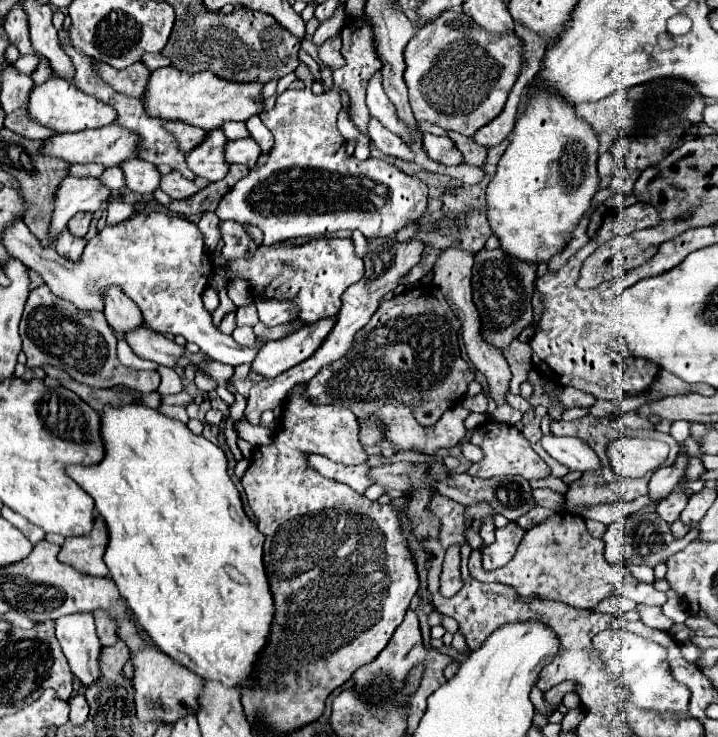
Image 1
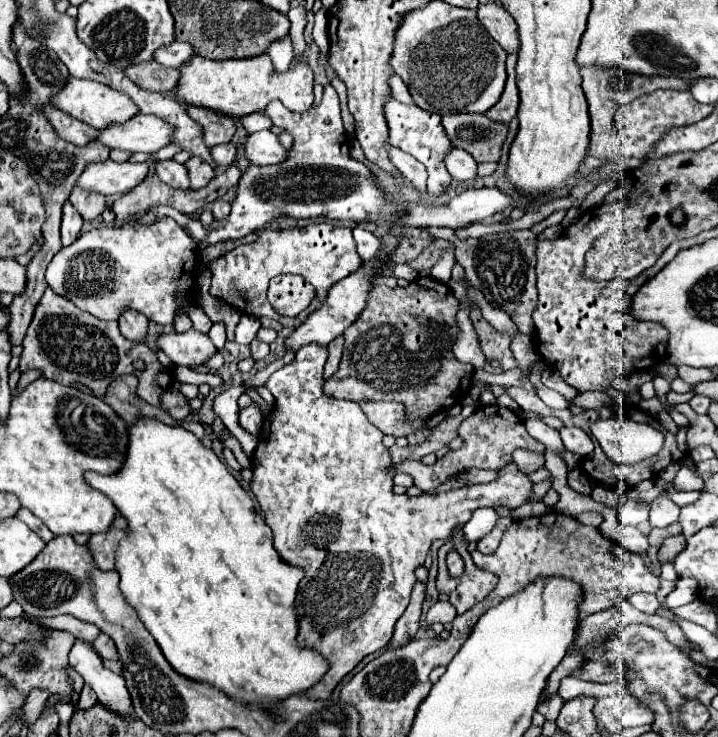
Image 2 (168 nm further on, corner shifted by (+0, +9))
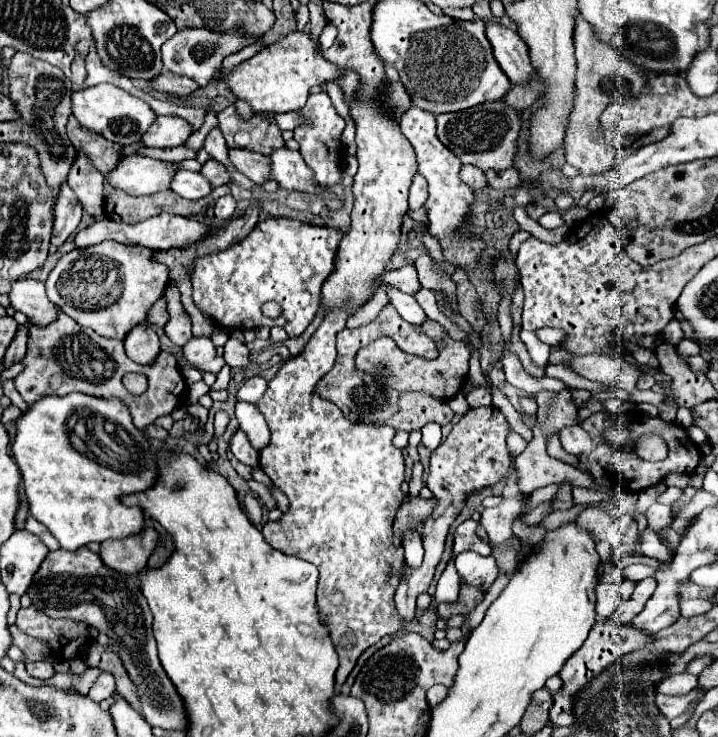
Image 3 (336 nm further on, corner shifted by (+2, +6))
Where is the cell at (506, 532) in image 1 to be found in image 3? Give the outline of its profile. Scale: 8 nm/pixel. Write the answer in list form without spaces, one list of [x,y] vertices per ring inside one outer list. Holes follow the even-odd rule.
[[[466,520],[462,522],[456,532],[454,532],[454,554],[460,554],[467,550],[477,552],[482,556],[488,556],[492,553],[492,549],[488,546],[488,542],[484,542],[478,534],[476,528],[480,526],[480,522],[476,520]]]

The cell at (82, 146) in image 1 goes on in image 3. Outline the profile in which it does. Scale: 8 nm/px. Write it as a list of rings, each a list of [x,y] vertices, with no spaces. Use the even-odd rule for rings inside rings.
[[[156,116],[156,120],[150,124],[150,128],[142,134],[142,144],[146,148],[182,146],[190,134],[192,134],[192,128],[182,118]]]

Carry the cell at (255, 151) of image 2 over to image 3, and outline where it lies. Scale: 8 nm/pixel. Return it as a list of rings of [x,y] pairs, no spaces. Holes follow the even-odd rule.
[[[284,146],[276,148],[270,154],[270,172],[284,190],[312,190],[312,194],[326,200],[330,210],[342,206],[342,200],[332,196],[328,190],[316,190],[316,186],[312,186],[312,172],[308,170],[308,166],[304,166],[298,150],[288,150]]]

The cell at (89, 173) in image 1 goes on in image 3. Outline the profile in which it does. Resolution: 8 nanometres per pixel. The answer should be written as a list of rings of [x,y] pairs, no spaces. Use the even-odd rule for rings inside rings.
[[[186,146],[176,148],[140,148],[136,154],[150,156],[154,160],[166,160],[166,162],[180,162],[184,158],[194,158],[196,150],[188,150]]]

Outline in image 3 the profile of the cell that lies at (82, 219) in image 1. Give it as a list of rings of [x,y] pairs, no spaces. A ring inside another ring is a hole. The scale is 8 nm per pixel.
[[[78,154],[68,174],[68,184],[74,190],[84,212],[94,220],[102,220],[104,218],[104,176],[92,166],[92,162],[88,162],[88,158],[84,158],[84,154]]]

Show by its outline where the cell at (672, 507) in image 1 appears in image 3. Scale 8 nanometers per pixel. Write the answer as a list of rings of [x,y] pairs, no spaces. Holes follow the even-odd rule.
[[[652,504],[648,510],[646,510],[646,518],[648,518],[648,528],[654,530],[654,532],[660,532],[664,528],[668,528],[672,524],[672,508],[670,506],[664,506],[664,504]]]

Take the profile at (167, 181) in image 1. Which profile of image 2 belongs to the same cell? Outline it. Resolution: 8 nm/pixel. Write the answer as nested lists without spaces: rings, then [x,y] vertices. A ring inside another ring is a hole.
[[[192,157],[186,163],[186,169],[188,169],[188,177],[190,177],[190,183],[192,183],[192,189],[206,187],[216,175],[214,169],[204,159],[198,159],[198,157]]]

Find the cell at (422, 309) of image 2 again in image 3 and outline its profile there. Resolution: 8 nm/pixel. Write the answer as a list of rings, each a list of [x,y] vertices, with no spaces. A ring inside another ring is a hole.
[[[424,320],[420,324],[420,330],[424,334],[428,334],[434,342],[444,342],[444,348],[438,350],[438,358],[436,360],[428,360],[428,358],[420,358],[414,354],[404,352],[390,336],[382,336],[374,342],[370,342],[368,346],[360,348],[356,354],[356,368],[372,374],[372,376],[382,376],[384,384],[390,390],[396,392],[426,392],[432,394],[432,398],[436,400],[444,400],[448,402],[450,398],[454,398],[458,392],[462,392],[462,386],[468,380],[468,358],[470,358],[470,350],[464,342],[456,342],[448,336],[448,332],[434,320]]]

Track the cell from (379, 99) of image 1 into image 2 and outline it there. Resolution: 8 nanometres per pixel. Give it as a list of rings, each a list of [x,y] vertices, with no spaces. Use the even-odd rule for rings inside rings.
[[[388,99],[386,107],[384,107],[384,115],[386,115],[388,127],[390,127],[390,145],[410,153],[414,159],[424,163],[424,167],[428,169],[428,195],[440,197],[452,183],[452,177],[444,165],[444,157],[452,149],[452,145],[450,145],[450,139],[446,137],[446,131],[440,123],[440,115],[422,111],[414,103],[404,105],[404,103],[398,103],[394,99]]]

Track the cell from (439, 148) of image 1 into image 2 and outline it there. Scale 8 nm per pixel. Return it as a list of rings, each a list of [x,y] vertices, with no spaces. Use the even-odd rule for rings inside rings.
[[[452,149],[448,155],[446,155],[446,167],[450,171],[450,175],[458,181],[470,181],[474,179],[478,173],[476,173],[476,167],[478,163],[474,161],[474,157],[470,153],[466,153],[464,149]]]

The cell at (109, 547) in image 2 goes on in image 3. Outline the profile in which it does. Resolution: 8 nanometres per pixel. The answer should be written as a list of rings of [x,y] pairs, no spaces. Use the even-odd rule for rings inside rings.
[[[146,526],[138,534],[130,534],[122,540],[106,540],[100,544],[100,558],[104,566],[122,574],[138,574],[152,550],[156,548],[158,532],[152,526]]]

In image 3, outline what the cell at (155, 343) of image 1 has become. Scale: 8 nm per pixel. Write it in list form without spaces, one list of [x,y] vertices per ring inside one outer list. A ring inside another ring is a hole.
[[[190,338],[184,346],[182,346],[182,356],[190,362],[190,366],[204,370],[204,372],[212,372],[218,374],[220,368],[224,366],[224,358],[220,358],[216,354],[216,348],[212,344],[210,338]]]

